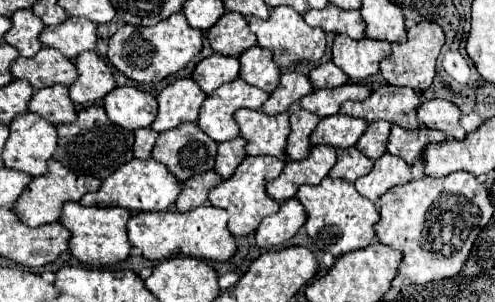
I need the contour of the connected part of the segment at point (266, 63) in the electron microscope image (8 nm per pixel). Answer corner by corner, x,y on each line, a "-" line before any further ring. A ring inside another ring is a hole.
251,46
239,56
239,78
249,82
251,86
257,86
265,92
273,92
279,84
279,66
273,62
273,56
269,50

